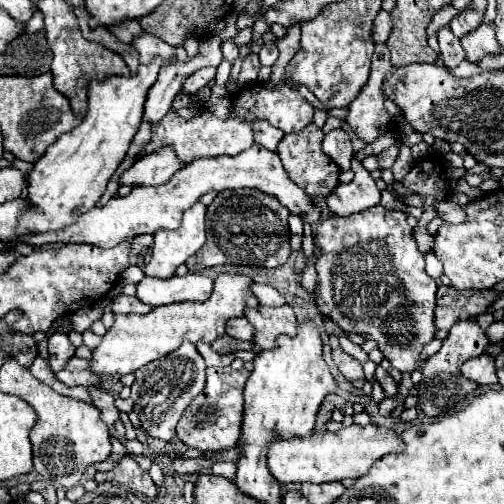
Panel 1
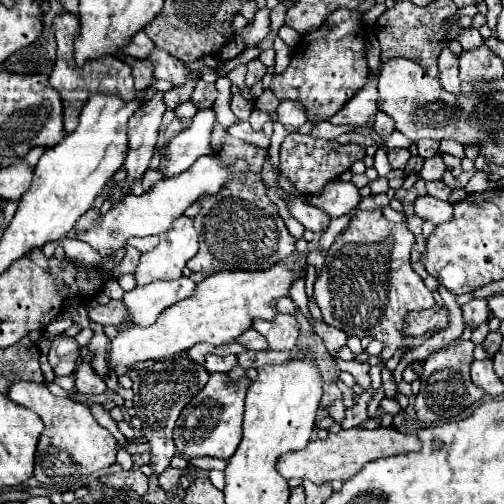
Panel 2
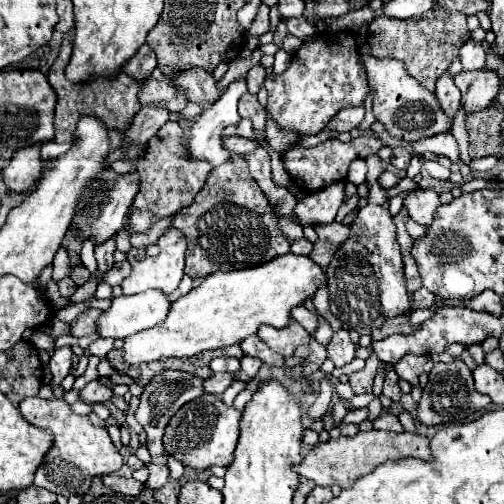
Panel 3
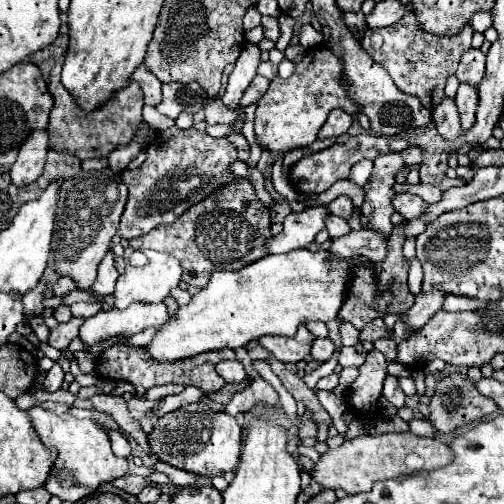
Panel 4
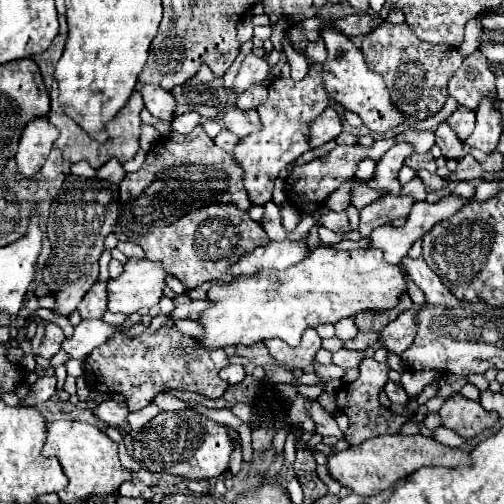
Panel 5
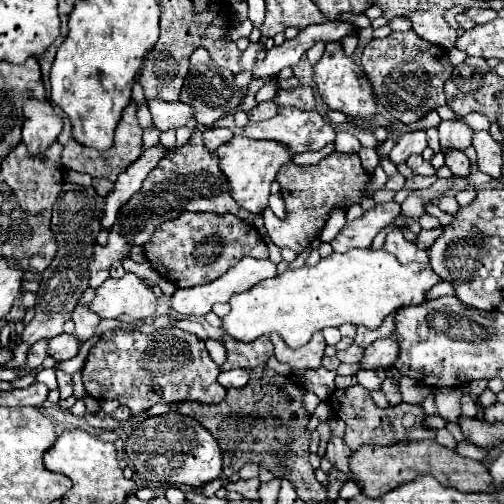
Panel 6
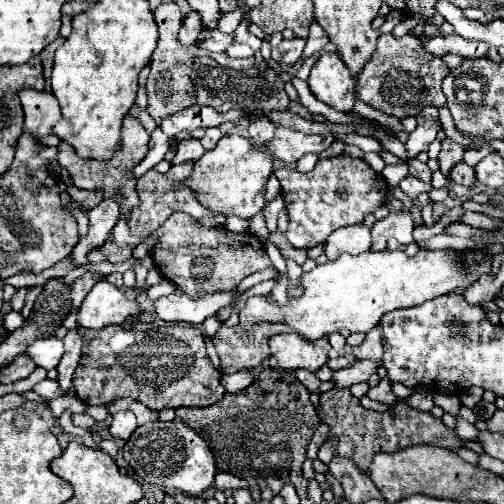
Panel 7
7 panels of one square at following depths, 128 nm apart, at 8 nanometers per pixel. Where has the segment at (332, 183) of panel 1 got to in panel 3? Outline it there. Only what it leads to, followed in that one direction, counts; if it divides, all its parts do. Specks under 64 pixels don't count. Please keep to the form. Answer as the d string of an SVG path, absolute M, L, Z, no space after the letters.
M358 136L352 142L340 142L340 140L326 140L314 148L302 148L302 146L292 146L288 148L288 152L282 156L284 166L288 170L288 174L292 176L294 184L304 190L304 192L318 192L320 188L326 188L332 182L340 182L346 178L346 170L348 166L356 160L356 158L368 158L372 154L378 154L380 148L386 146L380 138L376 136Z

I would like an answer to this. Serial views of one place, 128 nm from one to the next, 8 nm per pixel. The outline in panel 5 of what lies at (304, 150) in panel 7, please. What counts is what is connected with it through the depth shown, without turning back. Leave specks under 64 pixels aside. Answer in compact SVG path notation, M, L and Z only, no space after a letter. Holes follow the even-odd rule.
M232 106L232 108L228 108L228 112L224 112L220 118L222 118L224 126L226 126L230 132L234 132L238 138L244 138L244 136L256 132L256 128L260 128L260 116L258 116L256 110L244 112L244 110ZM326 108L316 120L312 120L308 130L308 144L310 148L320 148L326 142L334 140L342 130L340 114L334 108Z

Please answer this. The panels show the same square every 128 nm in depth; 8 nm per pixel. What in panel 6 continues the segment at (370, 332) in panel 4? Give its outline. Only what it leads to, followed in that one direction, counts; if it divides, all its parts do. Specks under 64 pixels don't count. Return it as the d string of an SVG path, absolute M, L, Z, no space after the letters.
M352 344L350 348L346 348L346 350L342 350L342 352L338 352L336 356L338 356L338 360L340 362L344 362L344 364L356 364L360 358L362 358L362 348L360 346L356 346L356 344Z

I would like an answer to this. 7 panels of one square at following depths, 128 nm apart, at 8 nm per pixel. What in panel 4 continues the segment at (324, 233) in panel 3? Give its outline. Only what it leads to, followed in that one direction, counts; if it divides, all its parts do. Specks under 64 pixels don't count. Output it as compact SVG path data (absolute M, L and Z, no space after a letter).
M370 228L352 230L348 236L334 238L330 254L332 258L352 258L352 256L366 256L372 262L382 262L388 254L386 250L386 236L380 236L380 232L372 232Z

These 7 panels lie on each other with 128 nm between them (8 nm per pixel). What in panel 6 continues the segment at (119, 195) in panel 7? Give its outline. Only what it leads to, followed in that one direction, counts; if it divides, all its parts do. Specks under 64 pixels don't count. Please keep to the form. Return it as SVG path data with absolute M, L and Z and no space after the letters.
M130 102L122 114L122 120L116 128L116 140L114 140L114 146L106 152L98 152L94 148L84 148L80 144L76 144L76 140L72 140L70 136L70 120L62 114L64 118L64 128L58 136L58 142L64 146L62 150L62 164L70 170L76 170L76 172L86 172L90 174L92 178L108 178L110 182L116 182L118 174L122 174L134 160L140 158L142 154L142 128L138 124L138 118L136 118L136 104Z

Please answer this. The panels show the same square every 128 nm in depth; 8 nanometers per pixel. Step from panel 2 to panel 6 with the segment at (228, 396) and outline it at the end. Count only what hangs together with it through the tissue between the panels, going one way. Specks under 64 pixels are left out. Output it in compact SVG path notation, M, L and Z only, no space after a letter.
M168 412L164 416L136 422L130 430L124 450L128 456L128 466L146 482L200 488L216 480L222 472L220 446L212 434L204 430L194 418L182 416L178 412Z

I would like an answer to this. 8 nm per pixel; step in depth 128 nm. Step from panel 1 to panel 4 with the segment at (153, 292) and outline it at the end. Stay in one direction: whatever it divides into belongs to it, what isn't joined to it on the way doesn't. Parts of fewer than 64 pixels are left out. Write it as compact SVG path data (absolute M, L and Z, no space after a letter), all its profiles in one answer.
M136 302L126 310L112 308L110 312L100 310L92 318L86 318L80 326L80 340L84 346L94 346L116 336L132 336L148 326L162 326L168 320L166 304L142 304Z

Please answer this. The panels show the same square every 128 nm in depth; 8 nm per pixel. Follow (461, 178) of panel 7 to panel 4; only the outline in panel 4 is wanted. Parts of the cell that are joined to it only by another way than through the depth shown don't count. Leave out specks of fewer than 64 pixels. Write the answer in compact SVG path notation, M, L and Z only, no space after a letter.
M444 98L440 106L434 108L432 112L432 120L436 124L436 130L438 134L448 140L448 142L454 142L458 136L460 136L460 116L458 116L458 110L456 110L456 104L454 100L450 98Z

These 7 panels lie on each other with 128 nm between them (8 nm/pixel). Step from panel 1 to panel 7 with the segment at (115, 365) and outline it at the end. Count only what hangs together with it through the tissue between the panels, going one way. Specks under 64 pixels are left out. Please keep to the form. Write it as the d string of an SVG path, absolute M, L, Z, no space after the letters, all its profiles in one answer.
M368 250L356 256L344 254L340 260L326 262L304 274L304 294L300 298L290 298L290 306L278 306L266 296L248 298L244 310L240 312L240 326L252 330L260 322L284 322L310 342L340 330L368 332L370 328L378 326L382 314L386 312L420 306L436 296L466 290L482 274L488 274L490 266L492 262L484 260L482 264L474 264L464 270L464 258L456 250L418 250L418 254L412 258L404 252L390 250Z

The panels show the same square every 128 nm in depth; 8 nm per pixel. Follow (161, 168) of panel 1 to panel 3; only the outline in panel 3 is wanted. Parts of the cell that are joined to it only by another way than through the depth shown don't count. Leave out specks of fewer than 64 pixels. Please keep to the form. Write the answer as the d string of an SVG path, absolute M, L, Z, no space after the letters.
M244 78L242 80L234 80L226 88L226 92L218 98L218 102L210 110L204 110L198 116L198 120L194 122L194 126L190 130L190 138L188 138L188 144L186 144L188 150L190 150L190 158L194 158L194 160L206 160L212 166L220 166L220 164L226 164L230 160L230 154L222 148L222 140L220 138L222 138L222 130L226 126L236 124L240 120L240 114L238 114L236 106L238 106L238 100L242 98L242 94L246 94L246 80Z

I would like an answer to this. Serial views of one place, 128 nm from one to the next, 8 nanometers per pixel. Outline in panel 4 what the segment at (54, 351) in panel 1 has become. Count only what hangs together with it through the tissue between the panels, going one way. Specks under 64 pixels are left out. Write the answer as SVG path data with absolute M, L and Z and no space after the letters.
M54 364L54 366L48 370L48 374L46 374L44 382L42 382L42 390L46 390L46 392L56 392L56 390L62 386L62 382L64 382L64 372L62 372L62 368L60 368L58 364Z

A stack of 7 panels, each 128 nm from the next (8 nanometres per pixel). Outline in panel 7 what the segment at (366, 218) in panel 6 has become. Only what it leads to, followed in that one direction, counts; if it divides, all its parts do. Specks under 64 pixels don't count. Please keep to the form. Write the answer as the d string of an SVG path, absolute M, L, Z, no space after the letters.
M354 224L340 228L328 236L324 244L324 254L328 260L336 260L342 252L360 254L370 248L370 228L366 224Z

